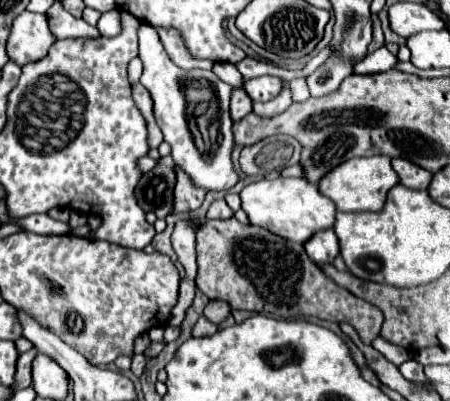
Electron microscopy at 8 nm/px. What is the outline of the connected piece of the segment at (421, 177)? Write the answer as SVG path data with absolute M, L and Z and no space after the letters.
M394 158L392 160L392 168L394 172L398 174L398 180L402 186L406 188L414 188L414 190L426 190L430 180L432 180L432 174L426 172L424 168L412 164L410 160L404 160L404 158Z

